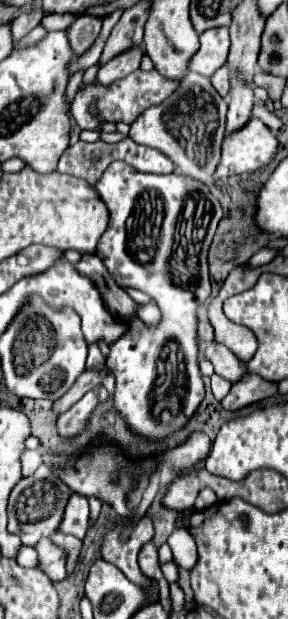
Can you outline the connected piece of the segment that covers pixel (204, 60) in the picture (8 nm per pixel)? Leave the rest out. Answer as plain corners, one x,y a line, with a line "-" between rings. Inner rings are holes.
213,28
199,34
201,48
189,62
189,70
211,78
225,62
229,54
229,30

